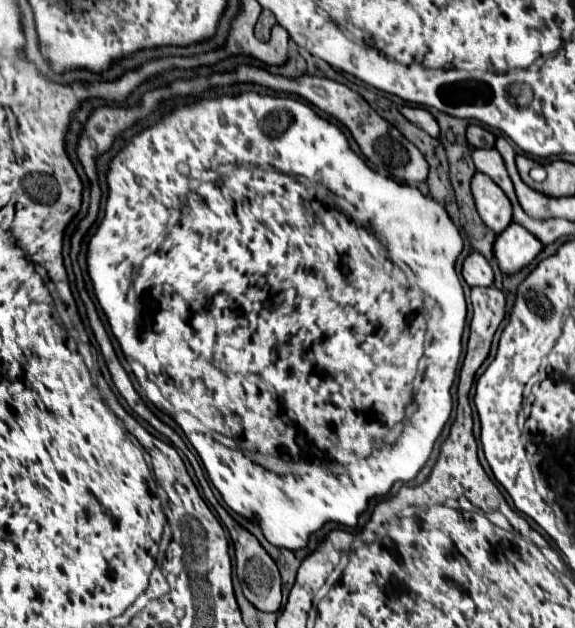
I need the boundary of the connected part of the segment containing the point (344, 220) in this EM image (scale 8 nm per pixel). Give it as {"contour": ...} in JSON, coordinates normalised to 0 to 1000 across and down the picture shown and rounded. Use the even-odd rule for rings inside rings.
{"contour":[[[424,145],[421,151],[386,151],[379,158],[348,158],[348,161],[330,164],[330,167],[303,170],[292,183],[275,189],[268,199],[261,199],[257,205],[233,215],[195,250],[191,266],[188,266],[188,279],[184,279],[184,291],[188,291],[188,317],[184,317],[184,330],[181,330],[181,349],[174,352],[167,371],[160,374],[160,381],[153,387],[153,438],[157,438],[160,454],[163,454],[163,470],[177,489],[177,495],[184,498],[191,524],[195,524],[198,537],[205,540],[205,546],[216,559],[216,568],[226,578],[230,594],[237,597],[254,632],[278,654],[285,654],[317,680],[327,702],[344,718],[365,766],[372,769],[372,775],[383,782],[390,801],[407,817],[421,820],[431,830],[445,830],[466,865],[515,877],[515,874],[532,871],[539,852],[550,849],[553,842],[560,842],[563,833],[570,833],[570,830],[588,830],[595,836],[619,839],[623,823],[637,811],[640,795],[647,795],[654,788],[671,788],[689,766],[713,766],[727,756],[727,750],[744,734],[751,712],[755,712],[762,693],[769,689],[769,680],[776,677],[776,670],[786,658],[783,616],[793,604],[793,588],[797,588],[797,575],[800,575],[800,562],[803,562],[803,527],[807,527],[807,511],[810,511],[807,463],[803,463],[803,454],[800,454],[797,438],[790,432],[790,419],[807,393],[807,384],[803,384],[797,361],[786,355],[776,330],[765,320],[755,320],[748,311],[737,311],[727,298],[717,298],[706,291],[696,295],[682,282],[661,279],[650,269],[643,269],[633,260],[633,253],[626,253],[612,240],[595,205],[588,199],[574,196],[570,189],[560,189],[536,164],[529,164],[522,158],[504,158],[504,154],[449,151],[442,145]],[[487,250],[494,250],[501,256],[497,260],[501,272],[487,269],[487,260],[480,260]],[[365,275],[383,279],[386,285],[351,288],[348,279],[365,279]],[[598,314],[605,314],[605,320],[623,336],[647,336],[647,361],[633,342],[616,336],[616,346],[612,346],[584,323],[584,317],[598,317]],[[647,365],[654,365],[654,377],[661,377],[661,384],[668,384],[671,396],[652,377]],[[689,412],[696,412],[713,427],[706,422],[701,422],[701,427],[696,425],[696,416],[689,416]],[[223,454],[233,457],[233,467],[237,467],[233,482],[223,479]],[[223,482],[233,489],[233,514],[230,518],[223,518]],[[494,511],[504,511],[504,527],[501,527],[501,521],[494,521]],[[727,584],[734,602],[737,597],[737,607],[730,613],[730,626],[720,632],[723,654],[720,654],[717,670],[706,677],[706,683],[696,693],[689,709],[664,705],[664,715],[650,718],[650,709],[668,702],[675,686],[689,674],[699,674],[703,654],[717,642],[720,600],[723,600]],[[350,674],[379,693],[390,693],[390,696],[414,702],[410,712],[397,715],[393,709],[379,705],[372,696],[355,693],[351,686],[341,686],[341,675]],[[428,712],[452,718],[459,725],[473,725],[473,728],[490,728],[497,721],[511,737],[536,737],[539,744],[550,744],[550,747],[529,750],[525,753],[529,760],[525,756],[518,760],[518,753],[508,753],[497,760],[480,756],[480,753],[459,747],[456,740],[445,740],[431,728],[424,728],[421,715],[428,718]],[[633,731],[643,740],[637,747],[637,753],[602,753],[602,750],[609,750],[609,737],[633,734]]]}

